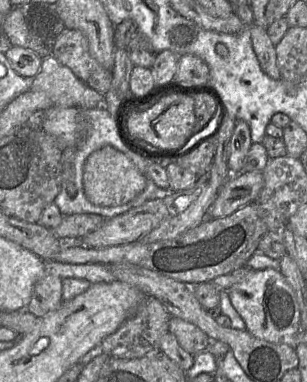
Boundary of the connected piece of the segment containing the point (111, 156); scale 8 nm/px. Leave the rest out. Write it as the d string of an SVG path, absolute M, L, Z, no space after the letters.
M103 146L92 152L83 169L83 189L87 199L94 205L114 207L135 198L146 186L145 176L132 160L113 146Z

